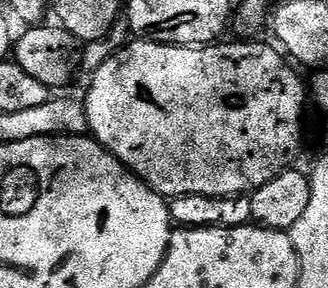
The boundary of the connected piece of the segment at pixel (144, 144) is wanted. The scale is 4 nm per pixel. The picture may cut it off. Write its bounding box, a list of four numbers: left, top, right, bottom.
[83,40,306,200]

